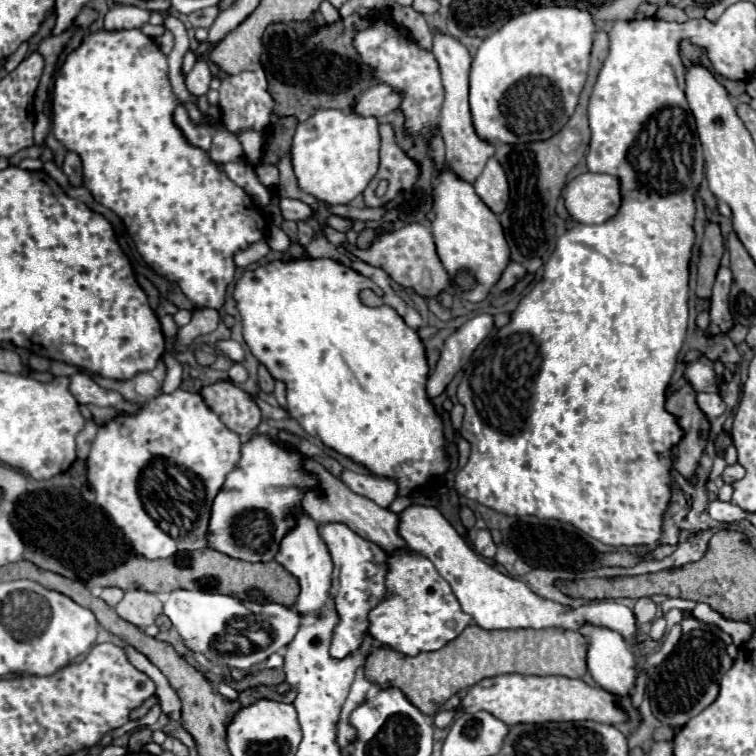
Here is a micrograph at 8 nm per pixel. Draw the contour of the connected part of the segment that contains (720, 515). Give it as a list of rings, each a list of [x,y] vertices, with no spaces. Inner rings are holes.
[[[719,499],[709,501],[709,515],[719,521],[719,523],[735,523],[735,521],[743,521],[747,517],[747,513],[733,505],[733,503],[723,503]]]

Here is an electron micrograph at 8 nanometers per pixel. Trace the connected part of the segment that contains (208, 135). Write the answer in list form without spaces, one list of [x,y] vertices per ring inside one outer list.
[[[179,105],[179,107],[175,109],[173,119],[175,119],[175,125],[181,129],[181,133],[185,135],[185,139],[187,139],[189,145],[203,149],[205,153],[209,151],[209,147],[211,147],[211,139],[213,139],[213,129],[209,129],[207,125],[199,125],[199,127],[195,127],[195,125],[189,121],[187,111],[185,111],[183,105]]]

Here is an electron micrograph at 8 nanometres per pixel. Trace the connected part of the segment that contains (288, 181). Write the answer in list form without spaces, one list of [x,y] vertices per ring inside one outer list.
[[[285,155],[281,161],[279,161],[279,173],[281,173],[281,179],[279,179],[279,195],[281,197],[287,197],[287,199],[299,199],[303,203],[307,203],[313,211],[317,211],[319,203],[315,197],[303,193],[299,187],[297,187],[297,181],[295,181],[295,175],[293,175],[293,169],[291,169],[291,163],[289,163],[289,155]]]

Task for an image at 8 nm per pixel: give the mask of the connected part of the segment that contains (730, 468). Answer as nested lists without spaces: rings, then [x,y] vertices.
[[[735,463],[735,465],[727,465],[721,477],[723,477],[723,481],[725,481],[725,483],[733,483],[733,481],[741,479],[743,475],[745,475],[745,469],[743,469],[739,463]]]

